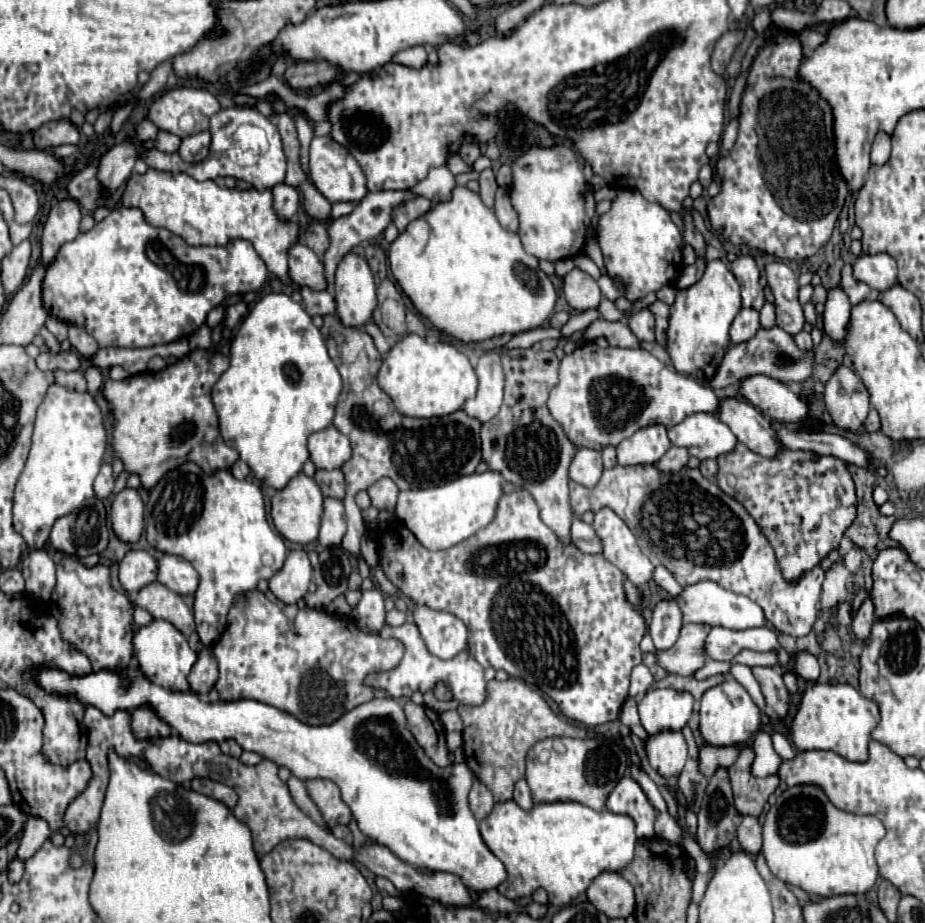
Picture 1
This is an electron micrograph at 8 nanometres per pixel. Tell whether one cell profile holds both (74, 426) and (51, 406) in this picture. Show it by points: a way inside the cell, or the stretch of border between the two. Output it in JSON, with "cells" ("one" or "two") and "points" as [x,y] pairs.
{"cells":"one","points":[[62,434]]}

